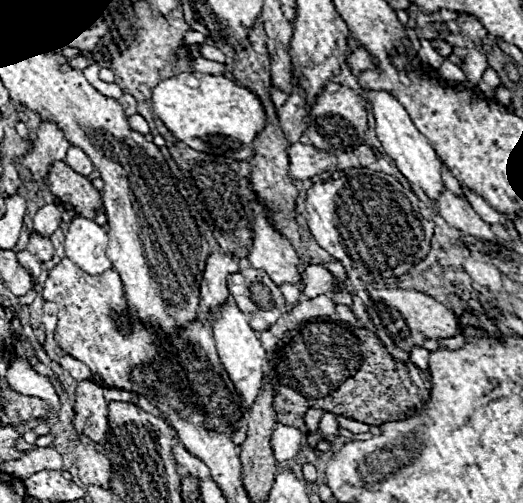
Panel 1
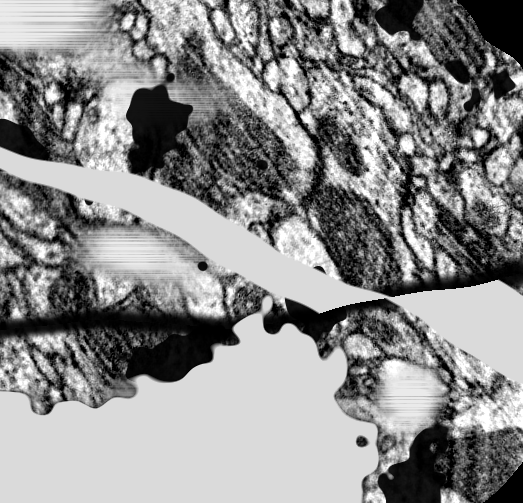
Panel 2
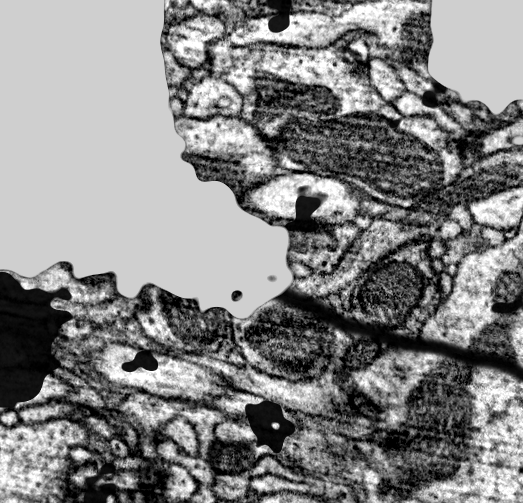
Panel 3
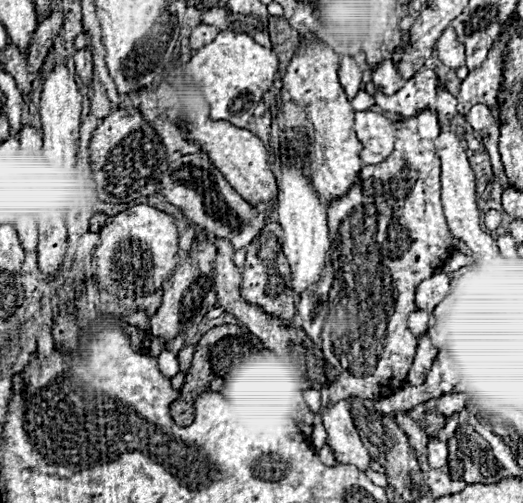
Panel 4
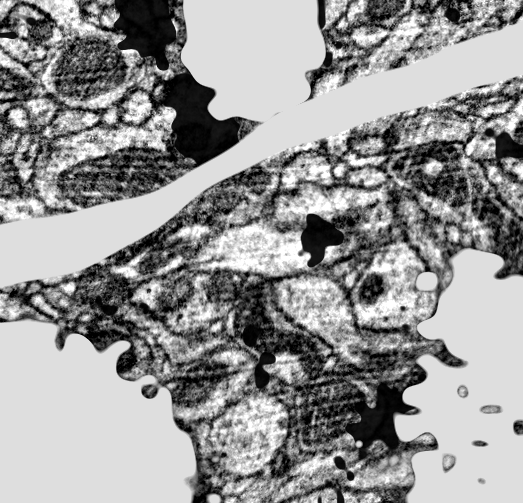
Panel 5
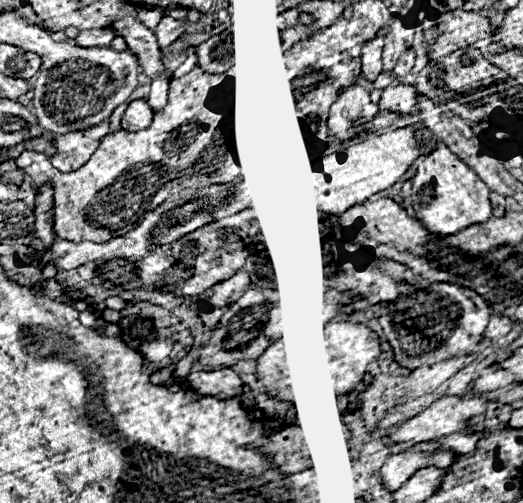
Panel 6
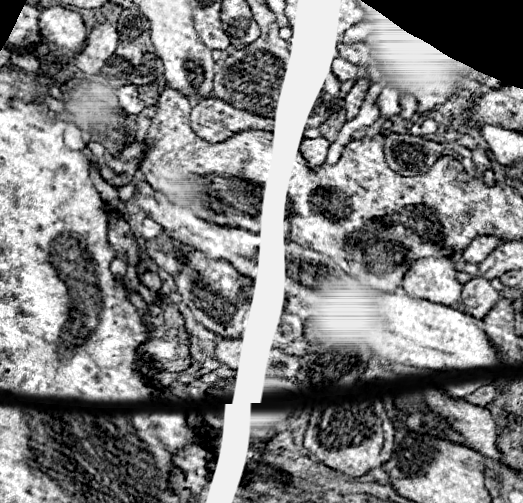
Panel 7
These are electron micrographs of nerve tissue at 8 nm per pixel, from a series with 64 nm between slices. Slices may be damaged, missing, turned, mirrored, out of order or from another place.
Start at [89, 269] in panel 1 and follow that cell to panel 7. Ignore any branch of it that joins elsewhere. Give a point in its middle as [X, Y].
[435, 280]

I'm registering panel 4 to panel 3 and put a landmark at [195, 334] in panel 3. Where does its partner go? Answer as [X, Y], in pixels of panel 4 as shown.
[109, 175]

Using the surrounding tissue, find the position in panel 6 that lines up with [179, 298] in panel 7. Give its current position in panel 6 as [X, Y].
[144, 298]

